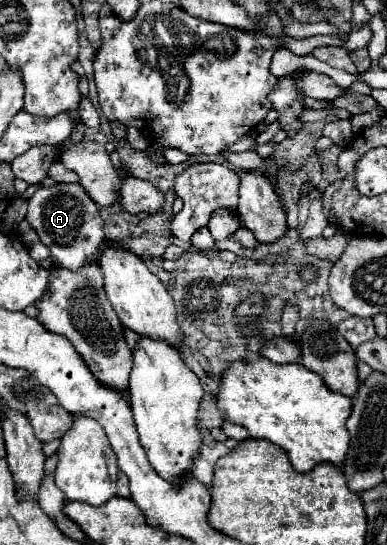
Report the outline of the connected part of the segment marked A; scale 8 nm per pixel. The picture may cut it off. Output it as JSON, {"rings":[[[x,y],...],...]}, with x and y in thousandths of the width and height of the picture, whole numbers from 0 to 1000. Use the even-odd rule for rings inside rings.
{"rings":[[[142,338],[132,345],[106,341],[75,363],[65,400],[96,422],[101,440],[132,459],[132,473],[147,488],[178,499],[209,499],[230,481],[230,470],[240,470],[271,440],[251,374],[204,338]]]}

